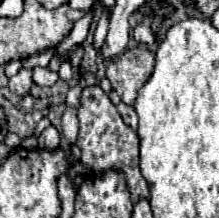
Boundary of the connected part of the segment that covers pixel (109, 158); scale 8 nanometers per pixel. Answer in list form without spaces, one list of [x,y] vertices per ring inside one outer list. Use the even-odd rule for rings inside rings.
[[[99,86],[85,88],[79,100],[77,118],[79,118],[77,146],[81,148],[81,164],[93,174],[101,174],[107,168],[119,168],[127,178],[131,200],[139,202],[141,198],[149,198],[149,186],[139,172],[139,136],[123,122],[115,104],[109,100],[107,92],[101,90]]]

